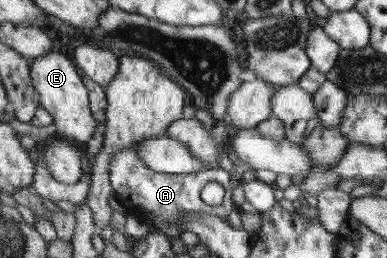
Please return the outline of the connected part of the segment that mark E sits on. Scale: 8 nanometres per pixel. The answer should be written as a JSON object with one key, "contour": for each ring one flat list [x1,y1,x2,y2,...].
{"contour":[[50,52,47,56,33,59,31,78,40,106,53,115,53,125,57,132,68,141,87,143,89,140,93,140,93,136,99,128,99,121,92,113,90,90,86,87,83,75,73,60,59,52]]}

